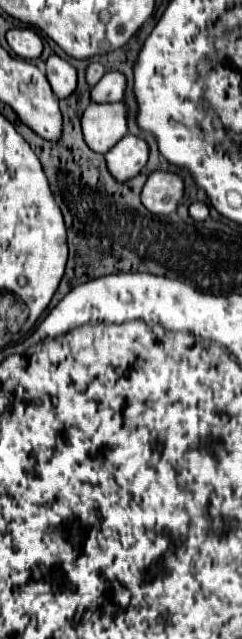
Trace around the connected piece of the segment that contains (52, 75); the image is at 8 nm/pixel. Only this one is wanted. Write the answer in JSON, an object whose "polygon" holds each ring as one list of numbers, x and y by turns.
{"polygon":[[52,54,46,60,46,78,52,86,52,90,56,92,58,98,66,98,74,92,76,88,76,70,74,66,70,66,66,60,62,60,60,56]]}

